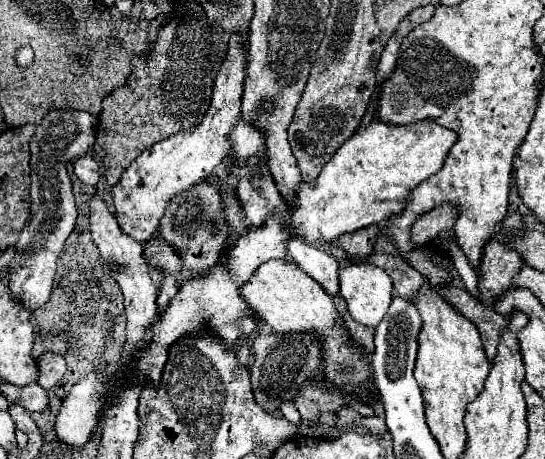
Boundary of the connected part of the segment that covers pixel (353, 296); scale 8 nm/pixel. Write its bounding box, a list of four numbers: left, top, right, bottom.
[339,264,393,326]

